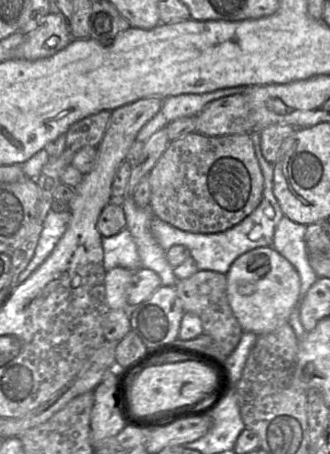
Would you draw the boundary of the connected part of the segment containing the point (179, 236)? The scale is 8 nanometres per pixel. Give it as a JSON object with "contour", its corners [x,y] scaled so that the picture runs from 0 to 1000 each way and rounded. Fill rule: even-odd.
{"contour":[[[776,339],[800,392],[797,436],[785,454],[733,489],[664,513],[582,513],[539,504],[479,478],[458,487],[458,511],[479,537],[506,553],[524,540],[558,540],[576,551],[576,564],[594,575],[603,595],[639,595],[688,604],[706,577],[733,559],[782,544],[818,544],[848,485],[861,469],[830,430],[830,366]]]}

